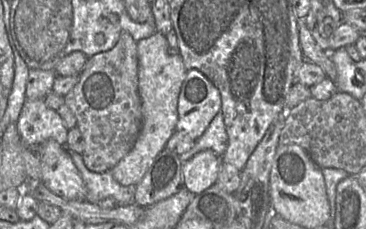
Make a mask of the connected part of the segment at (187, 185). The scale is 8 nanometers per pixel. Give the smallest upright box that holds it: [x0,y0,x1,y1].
[182,150,222,195]

